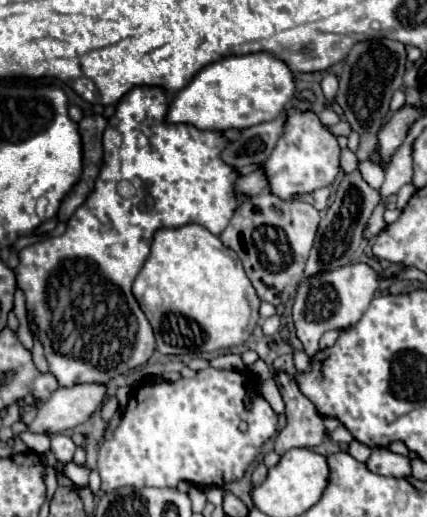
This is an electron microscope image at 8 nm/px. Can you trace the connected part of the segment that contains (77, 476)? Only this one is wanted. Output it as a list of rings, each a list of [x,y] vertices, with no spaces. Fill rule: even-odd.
[[[71,460],[71,462],[63,464],[63,472],[65,472],[75,484],[79,484],[79,486],[85,486],[85,484],[89,482],[89,468],[87,468],[87,464],[75,464],[75,462]]]

